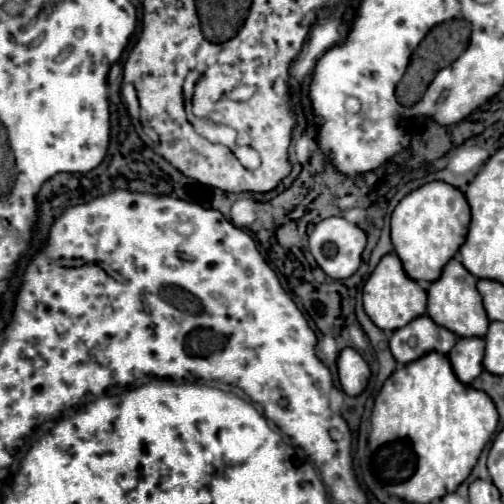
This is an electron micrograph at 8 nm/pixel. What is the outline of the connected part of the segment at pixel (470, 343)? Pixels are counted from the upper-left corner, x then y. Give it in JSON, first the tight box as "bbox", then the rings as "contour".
{"bbox":[448,338,484,384],"contour":[[[458,338],[454,350],[450,350],[448,358],[454,366],[454,372],[462,382],[470,384],[482,372],[482,358],[484,358],[484,338]]]}

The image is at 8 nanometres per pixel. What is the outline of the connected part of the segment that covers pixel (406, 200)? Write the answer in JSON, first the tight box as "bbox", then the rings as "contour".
{"bbox":[392,180,470,282],"contour":[[[432,180],[410,194],[406,194],[392,212],[392,244],[394,252],[404,264],[404,270],[414,280],[434,282],[442,272],[442,266],[456,256],[458,248],[466,240],[470,226],[470,206],[462,190],[456,186]]]}

